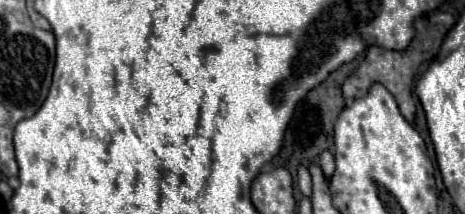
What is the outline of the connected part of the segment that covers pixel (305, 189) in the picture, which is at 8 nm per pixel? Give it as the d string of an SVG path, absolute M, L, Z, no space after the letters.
M302 166L302 168L300 168L300 172L298 172L298 176L300 176L300 180L298 180L298 186L300 186L300 192L302 192L302 196L310 198L310 194L312 194L312 178L310 178L308 170Z

